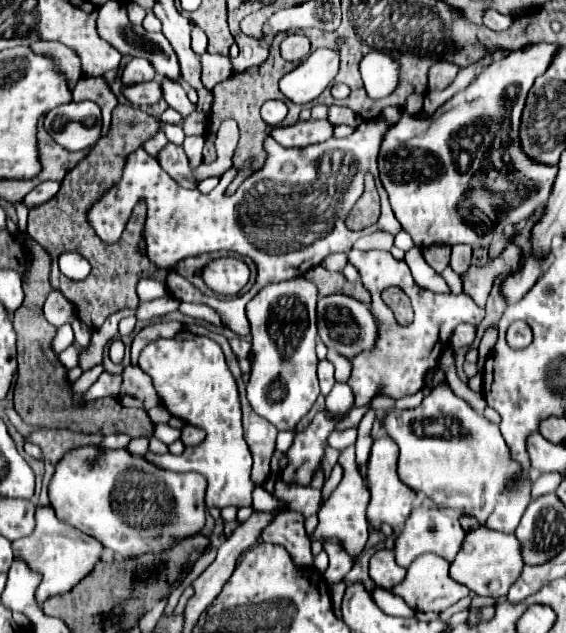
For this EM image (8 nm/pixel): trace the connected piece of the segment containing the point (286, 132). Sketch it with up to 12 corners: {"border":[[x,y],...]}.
{"border":[[298,121],[274,127],[282,147],[306,147],[333,136],[330,121]]}

